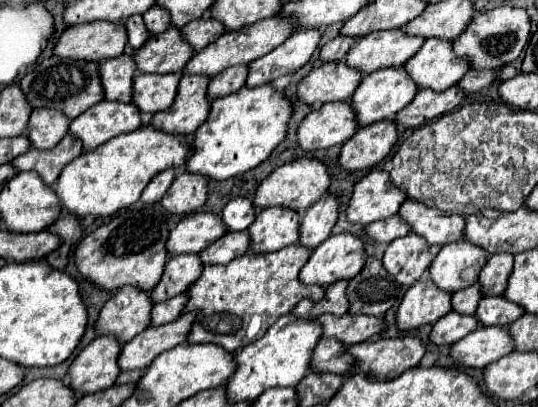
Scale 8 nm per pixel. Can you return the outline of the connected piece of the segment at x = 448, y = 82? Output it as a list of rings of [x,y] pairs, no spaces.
[[[428,38],[420,52],[410,58],[404,68],[420,88],[448,90],[458,84],[470,70],[470,62],[454,56],[454,40]]]

